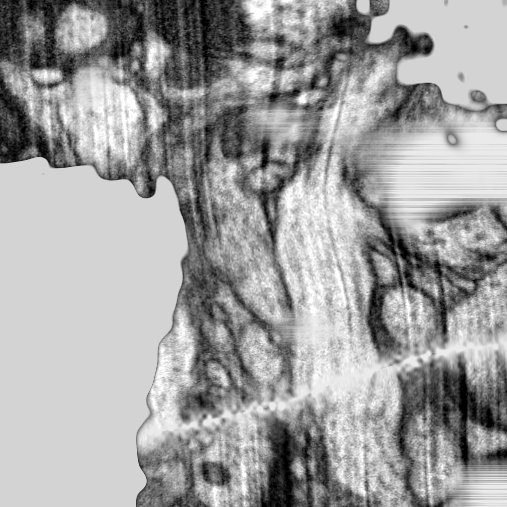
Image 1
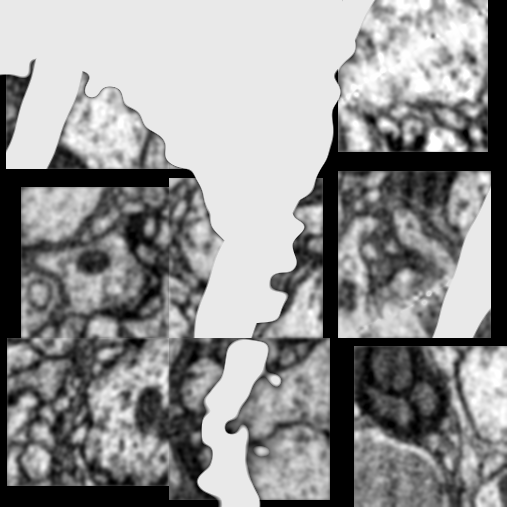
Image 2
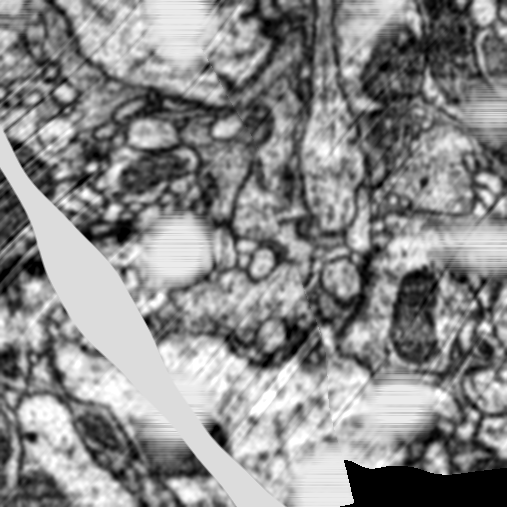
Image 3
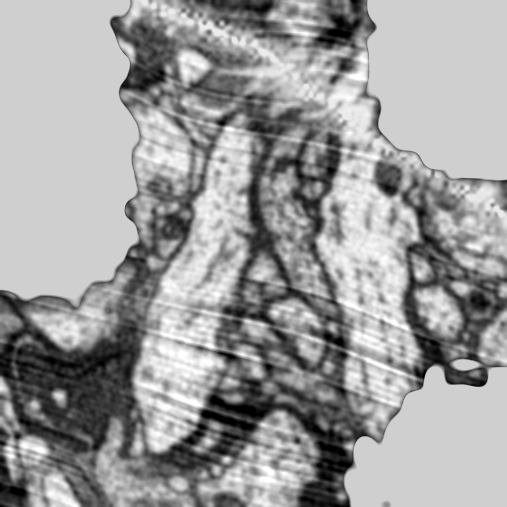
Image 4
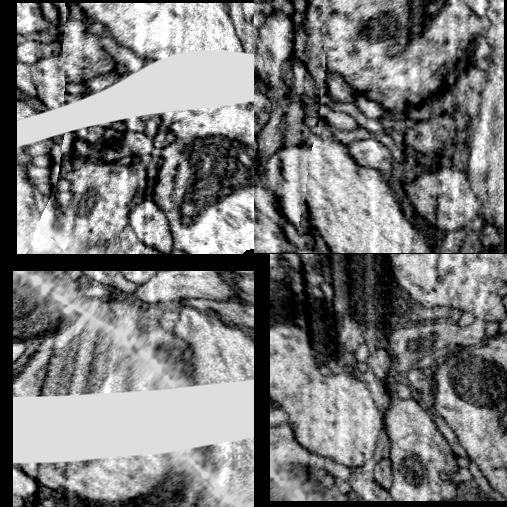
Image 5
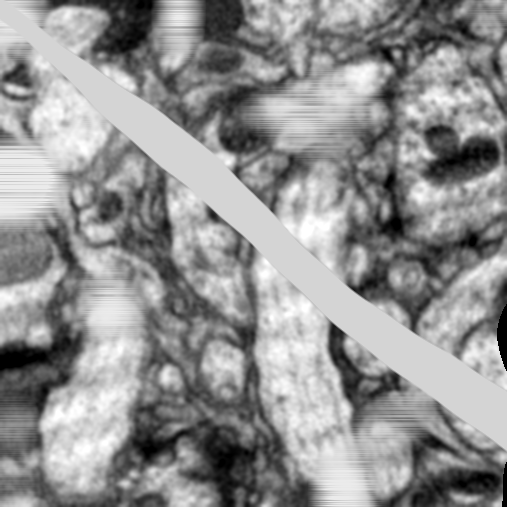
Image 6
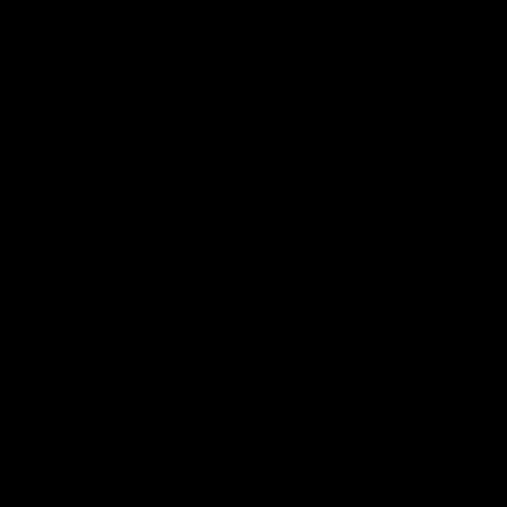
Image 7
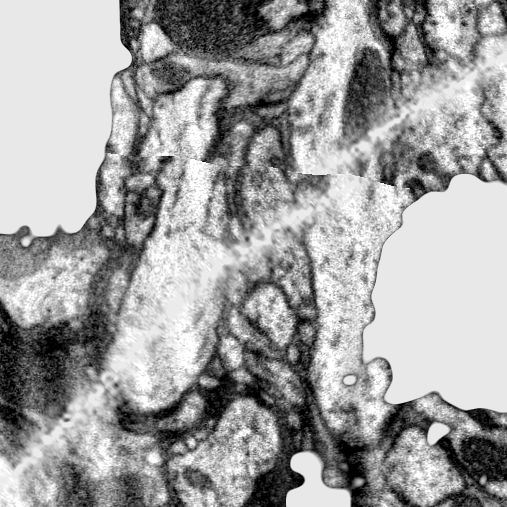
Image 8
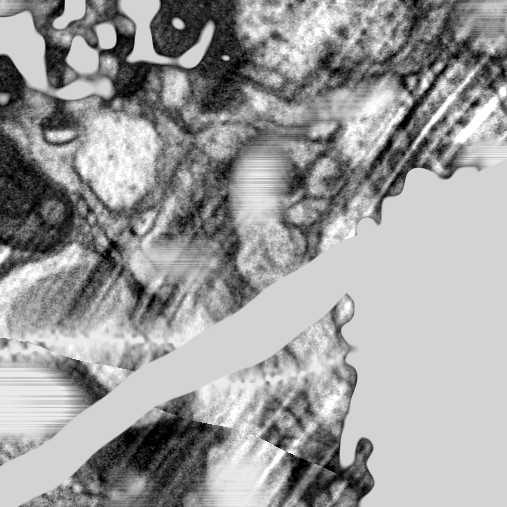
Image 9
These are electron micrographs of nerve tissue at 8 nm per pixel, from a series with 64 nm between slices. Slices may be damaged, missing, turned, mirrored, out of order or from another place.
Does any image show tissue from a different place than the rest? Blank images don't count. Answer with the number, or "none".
3

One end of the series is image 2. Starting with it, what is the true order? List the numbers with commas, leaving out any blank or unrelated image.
2, 5, 6, 9, 1, 4, 8

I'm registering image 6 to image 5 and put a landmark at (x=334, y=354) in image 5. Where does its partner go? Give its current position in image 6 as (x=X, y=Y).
(x=125, y=40)

